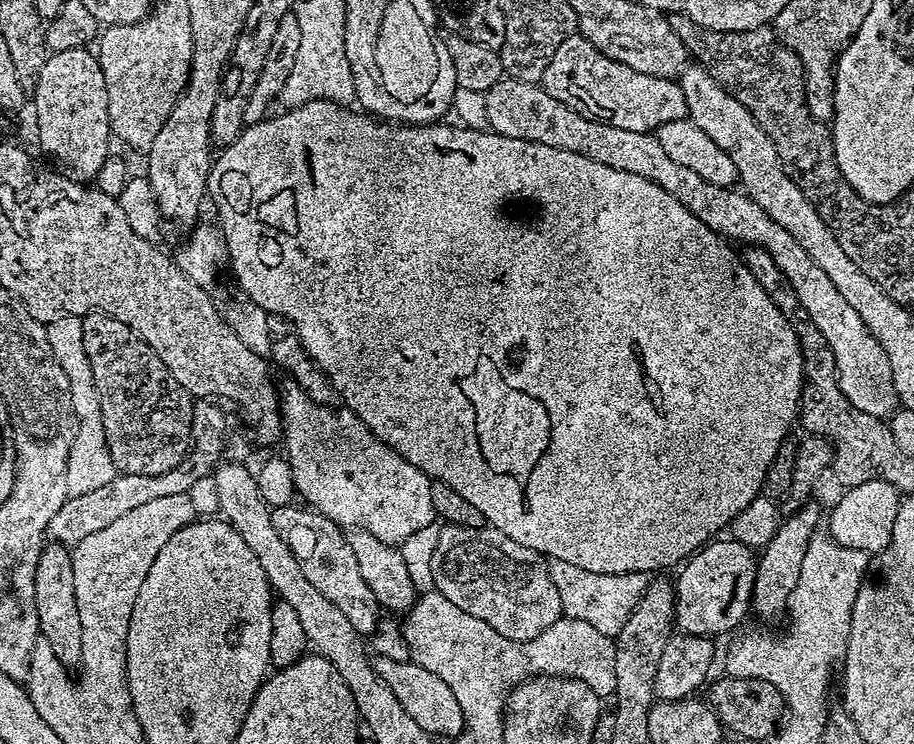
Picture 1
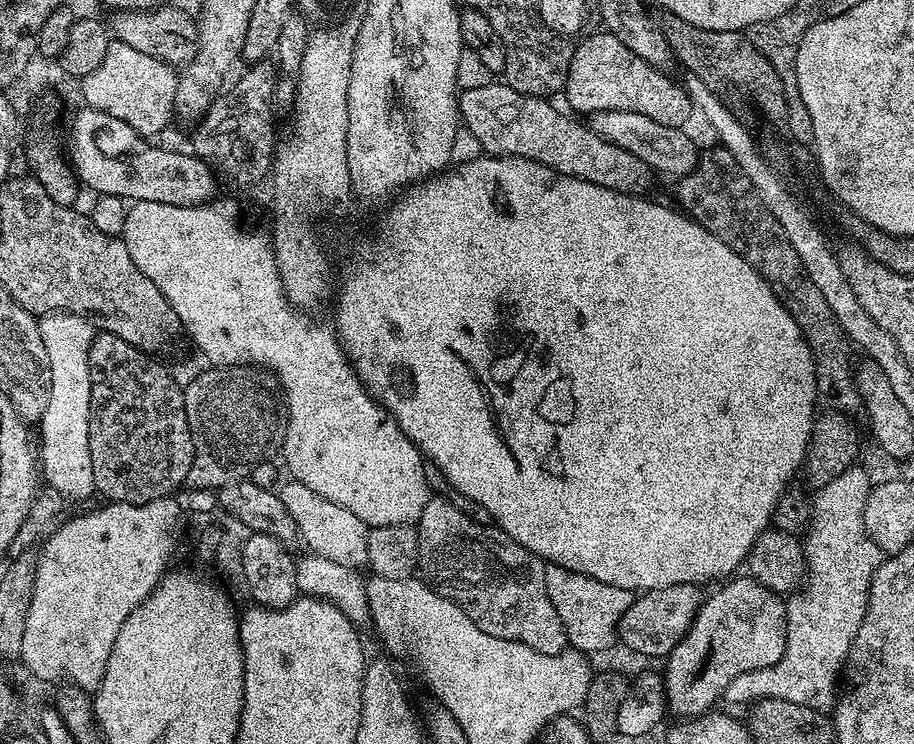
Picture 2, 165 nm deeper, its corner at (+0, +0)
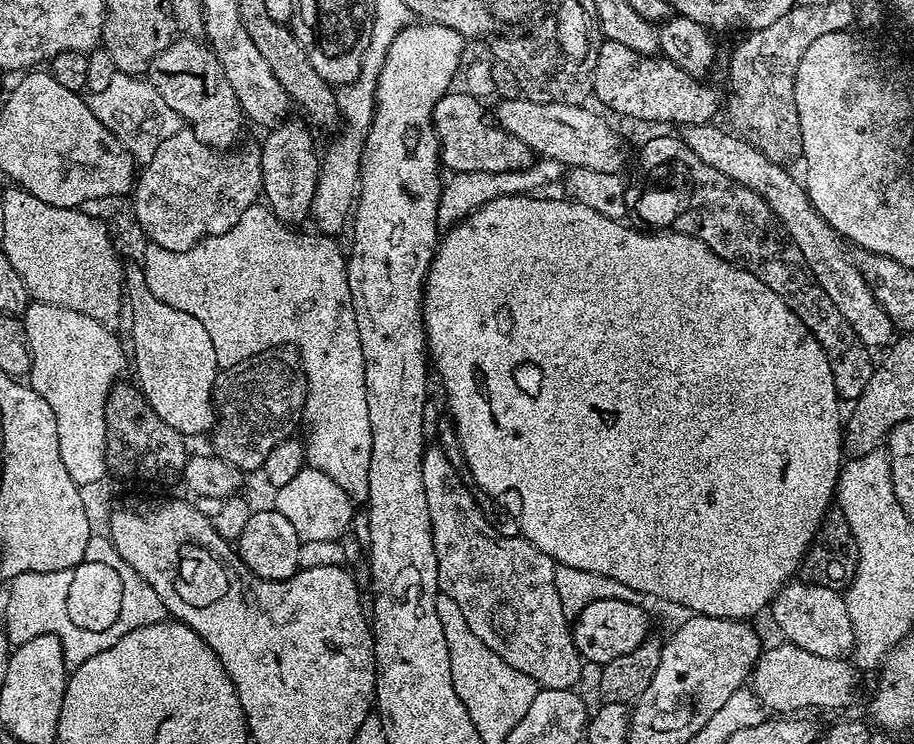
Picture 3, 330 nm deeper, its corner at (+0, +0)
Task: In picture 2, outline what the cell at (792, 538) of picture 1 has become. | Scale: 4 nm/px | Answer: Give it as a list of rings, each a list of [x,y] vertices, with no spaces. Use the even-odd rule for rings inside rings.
[[[744,574],[741,575],[741,580],[736,580],[737,578],[729,579],[727,582],[721,583],[720,588],[712,597],[705,599],[700,605],[698,614],[694,618],[694,622],[690,626],[690,630],[686,635],[680,639],[678,646],[674,646],[674,650],[668,653],[666,657],[666,663],[668,665],[665,668],[662,668],[662,679],[664,682],[664,694],[666,697],[666,708],[669,713],[672,712],[676,715],[676,718],[695,718],[697,716],[703,716],[705,712],[715,709],[717,707],[716,699],[723,694],[724,691],[729,691],[732,688],[732,683],[734,678],[738,678],[742,674],[747,672],[753,672],[759,668],[769,668],[774,666],[782,658],[782,654],[786,650],[786,642],[788,641],[788,610],[783,600],[777,593],[773,592],[771,587],[766,584],[760,584],[757,580],[752,579],[751,576]]]

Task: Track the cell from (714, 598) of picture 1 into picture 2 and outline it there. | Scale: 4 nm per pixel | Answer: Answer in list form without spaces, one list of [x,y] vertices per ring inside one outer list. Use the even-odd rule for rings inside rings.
[[[679,584],[655,588],[637,595],[632,601],[630,610],[622,614],[618,629],[618,640],[632,652],[640,656],[667,657],[668,653],[678,646],[678,642],[688,631],[698,614],[702,603],[701,589],[694,584]]]

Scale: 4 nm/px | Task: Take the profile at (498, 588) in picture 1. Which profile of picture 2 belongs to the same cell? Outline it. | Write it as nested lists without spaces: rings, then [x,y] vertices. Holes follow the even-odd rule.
[[[444,498],[429,499],[427,506],[422,510],[418,521],[418,564],[424,567],[424,572],[434,588],[447,600],[453,600],[464,613],[469,616],[479,628],[486,630],[486,634],[494,634],[494,638],[502,638],[503,640],[513,640],[519,644],[530,646],[534,650],[538,650],[542,654],[550,654],[556,656],[559,652],[565,651],[569,647],[568,636],[564,633],[562,626],[562,618],[558,618],[558,610],[554,610],[554,602],[550,602],[550,594],[546,594],[546,574],[544,573],[545,561],[539,556],[535,556],[530,550],[526,550],[518,542],[514,542],[514,538],[510,538],[501,528],[493,526],[491,523],[480,524],[479,519],[468,516],[455,503],[451,504],[448,500],[440,500]]]

